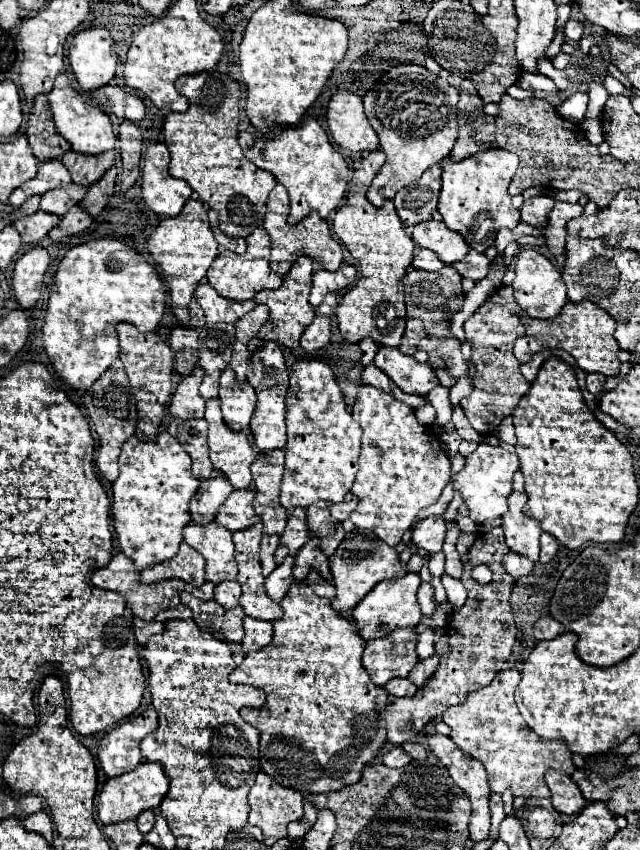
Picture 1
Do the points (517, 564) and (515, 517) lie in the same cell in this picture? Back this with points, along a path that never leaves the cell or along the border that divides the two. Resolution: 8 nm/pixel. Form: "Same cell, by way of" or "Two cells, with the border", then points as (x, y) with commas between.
Two cells, with the border (510, 550), (514, 551), (515, 553), (518, 553), (519, 555), (524, 555), (527, 559), (529, 559), (529, 561), (532, 561), (535, 565)

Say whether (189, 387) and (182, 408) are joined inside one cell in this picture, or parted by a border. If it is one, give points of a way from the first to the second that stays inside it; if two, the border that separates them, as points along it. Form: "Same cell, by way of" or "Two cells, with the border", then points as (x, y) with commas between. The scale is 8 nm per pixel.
Same cell, by way of (185, 397)

